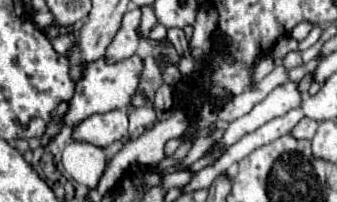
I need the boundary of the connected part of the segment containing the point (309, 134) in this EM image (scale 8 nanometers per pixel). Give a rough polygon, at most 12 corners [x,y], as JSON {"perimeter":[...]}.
{"perimeter":[[302,118],[294,126],[294,138],[312,140],[318,128],[316,120]]}

